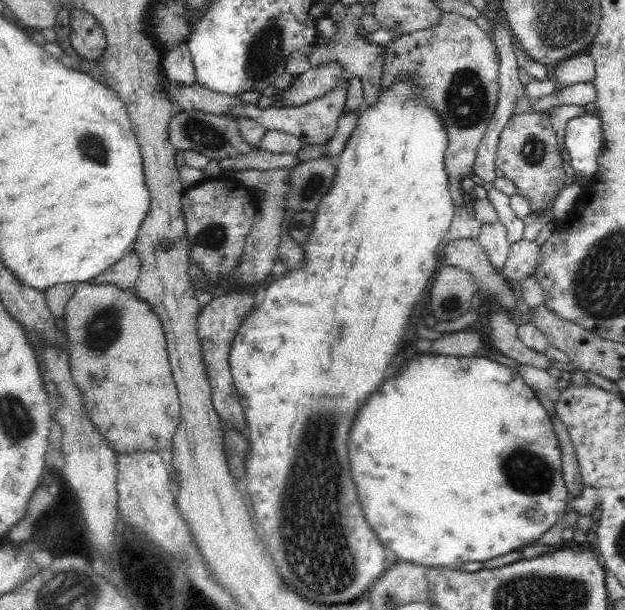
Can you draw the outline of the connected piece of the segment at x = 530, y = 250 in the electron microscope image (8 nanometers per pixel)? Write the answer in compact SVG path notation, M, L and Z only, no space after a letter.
M525 238L510 244L509 254L503 267L503 277L512 285L535 273L540 246Z

